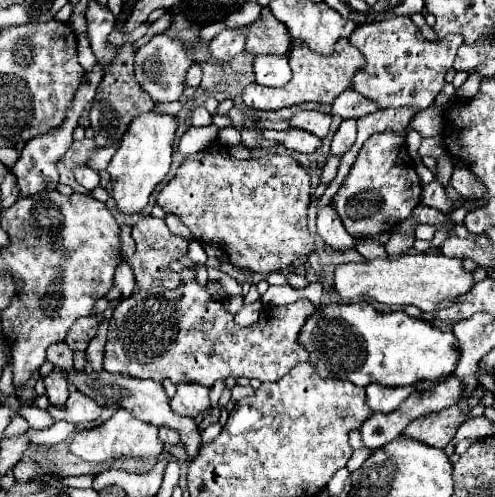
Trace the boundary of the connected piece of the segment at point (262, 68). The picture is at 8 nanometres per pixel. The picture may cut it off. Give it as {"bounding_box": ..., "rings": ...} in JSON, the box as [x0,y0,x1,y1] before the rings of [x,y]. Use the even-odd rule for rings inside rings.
{"bounding_box":[253,55,291,87],"rings":[[[257,55],[253,63],[253,73],[255,73],[255,81],[267,87],[283,87],[291,79],[291,67],[285,55],[283,57]]]}

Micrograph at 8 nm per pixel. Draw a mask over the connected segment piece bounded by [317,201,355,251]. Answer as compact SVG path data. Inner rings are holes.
M331 201L325 203L323 207L319 207L317 233L335 251L345 251L345 249L355 247L355 239L347 233L347 229L343 229L343 223L339 221L339 215L335 213L335 205L331 205Z

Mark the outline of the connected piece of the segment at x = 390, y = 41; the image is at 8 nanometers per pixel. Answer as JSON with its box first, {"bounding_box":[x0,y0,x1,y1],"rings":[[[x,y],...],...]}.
{"bounding_box":[349,17,463,109],"rings":[[[393,17],[379,23],[367,23],[351,33],[349,43],[365,55],[365,67],[353,75],[351,87],[377,103],[379,109],[389,107],[419,107],[427,109],[445,85],[445,73],[453,67],[457,49],[463,37],[449,35],[441,41],[427,41],[421,37],[419,27],[413,25],[411,17]]]}

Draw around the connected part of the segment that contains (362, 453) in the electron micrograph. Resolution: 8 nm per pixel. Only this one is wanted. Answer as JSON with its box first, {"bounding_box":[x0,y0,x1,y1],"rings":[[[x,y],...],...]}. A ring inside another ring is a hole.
{"bounding_box":[347,448,373,473],"rings":[[[369,448],[359,449],[353,452],[351,459],[349,459],[347,463],[347,469],[353,473],[353,471],[357,471],[361,465],[363,465],[363,461],[369,457],[369,453],[372,453],[373,450]]]}

